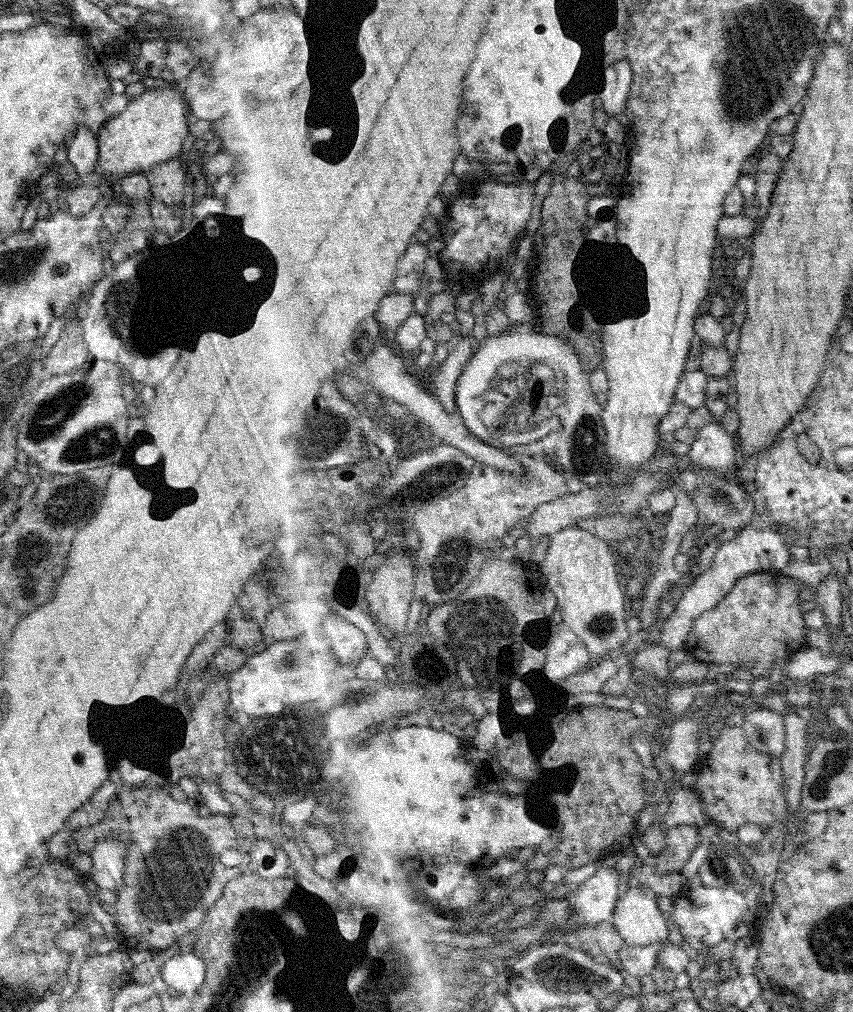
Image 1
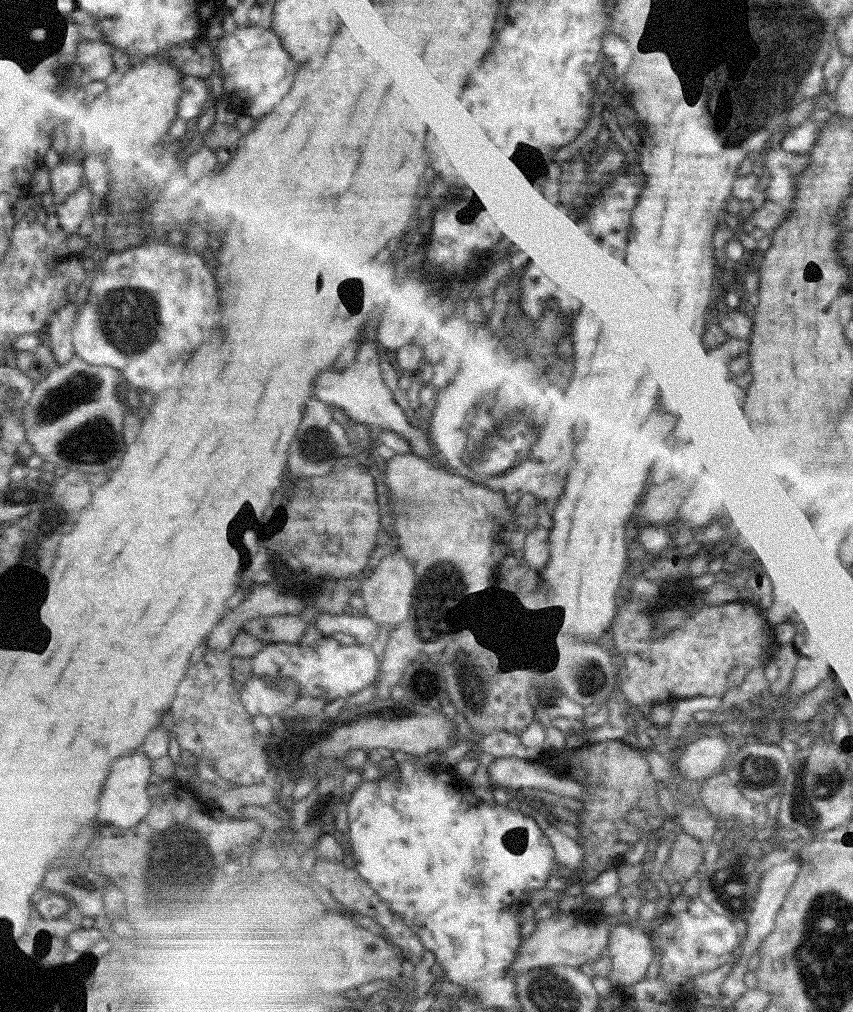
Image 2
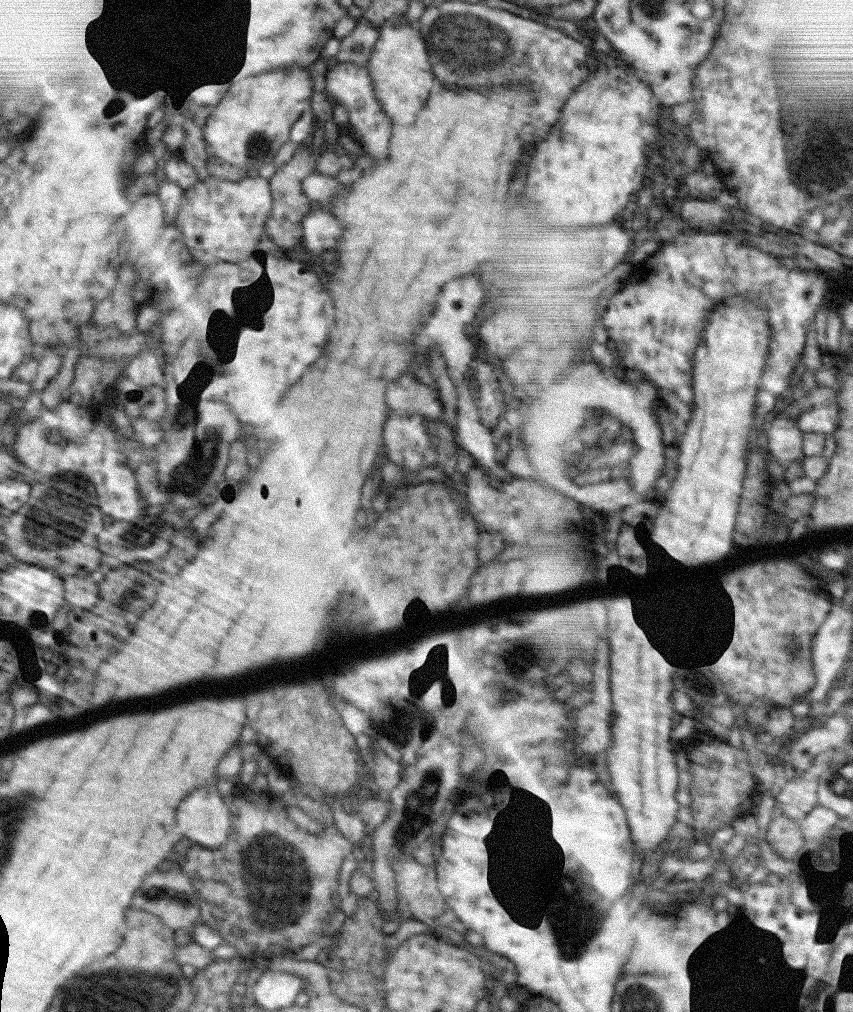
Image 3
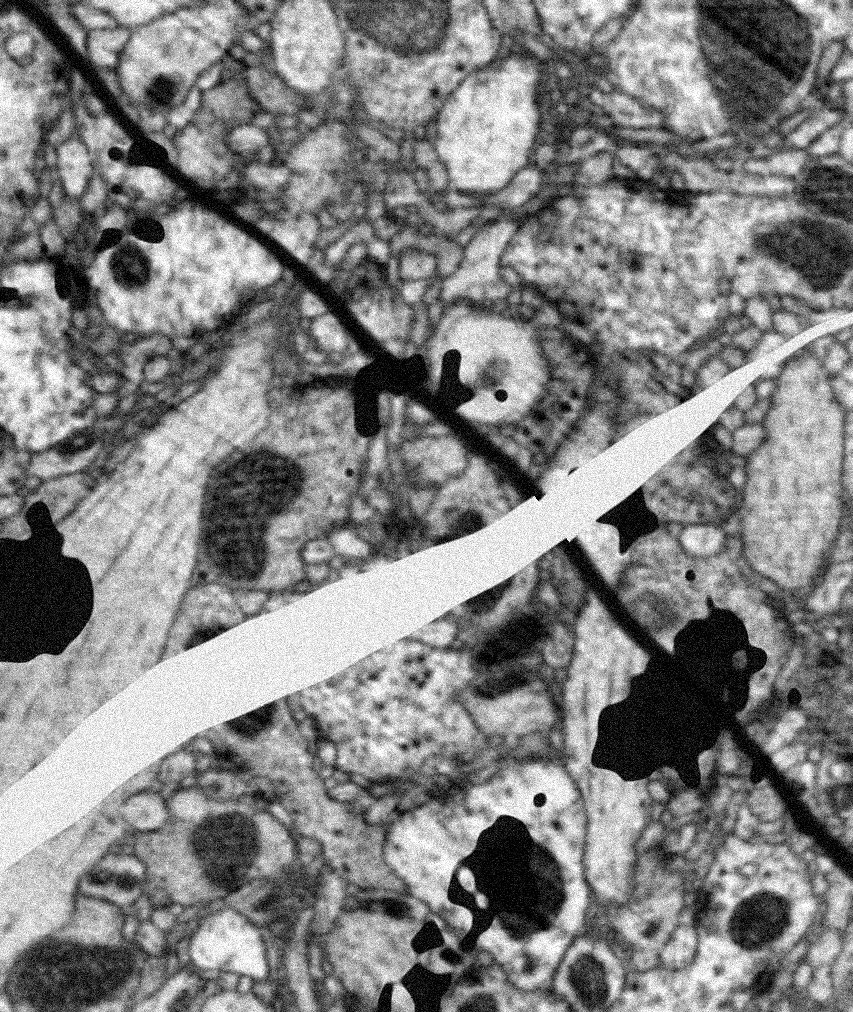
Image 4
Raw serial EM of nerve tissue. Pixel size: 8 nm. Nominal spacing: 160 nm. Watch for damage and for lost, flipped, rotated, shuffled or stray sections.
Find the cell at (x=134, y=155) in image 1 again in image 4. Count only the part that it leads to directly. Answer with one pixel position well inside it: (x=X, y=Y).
(x=163, y=59)

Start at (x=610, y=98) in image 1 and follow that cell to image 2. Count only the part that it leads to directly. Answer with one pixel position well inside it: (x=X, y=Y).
(x=619, y=54)

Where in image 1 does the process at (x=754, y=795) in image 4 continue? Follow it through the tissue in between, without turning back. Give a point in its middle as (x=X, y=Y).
(x=680, y=843)

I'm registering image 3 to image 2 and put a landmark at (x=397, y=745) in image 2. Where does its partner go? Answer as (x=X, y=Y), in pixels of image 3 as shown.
(x=485, y=754)

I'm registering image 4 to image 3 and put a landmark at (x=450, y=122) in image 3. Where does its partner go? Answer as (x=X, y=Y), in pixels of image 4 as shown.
(x=359, y=72)

